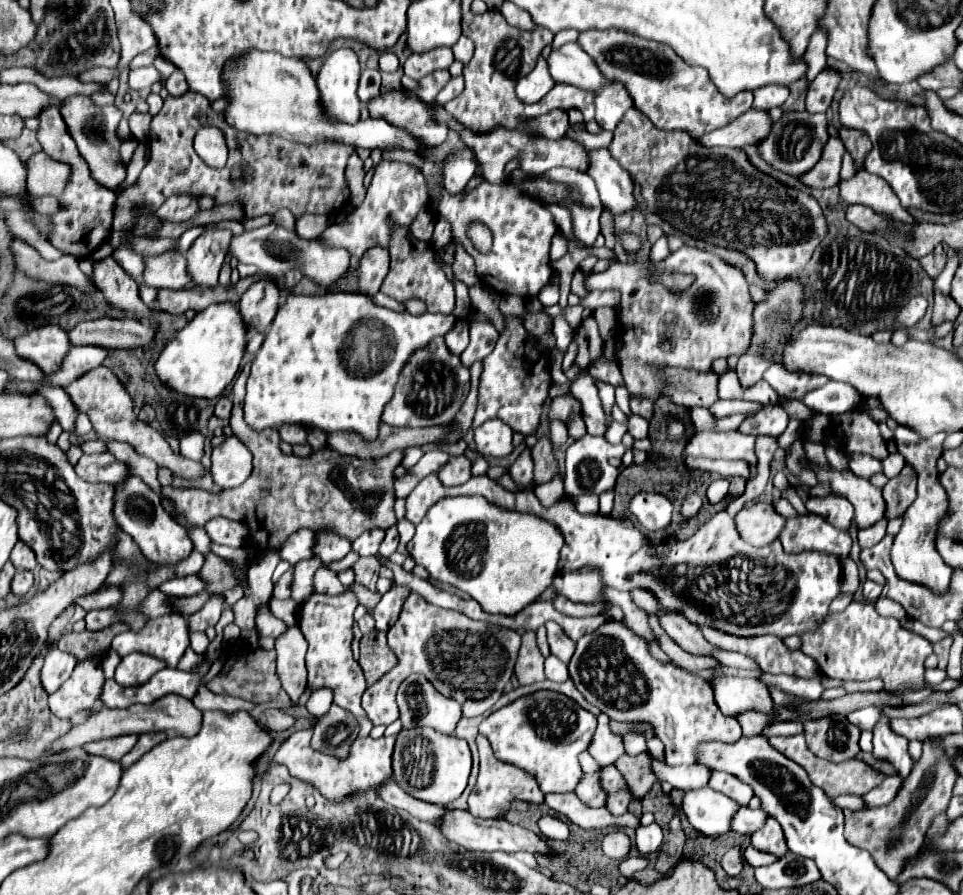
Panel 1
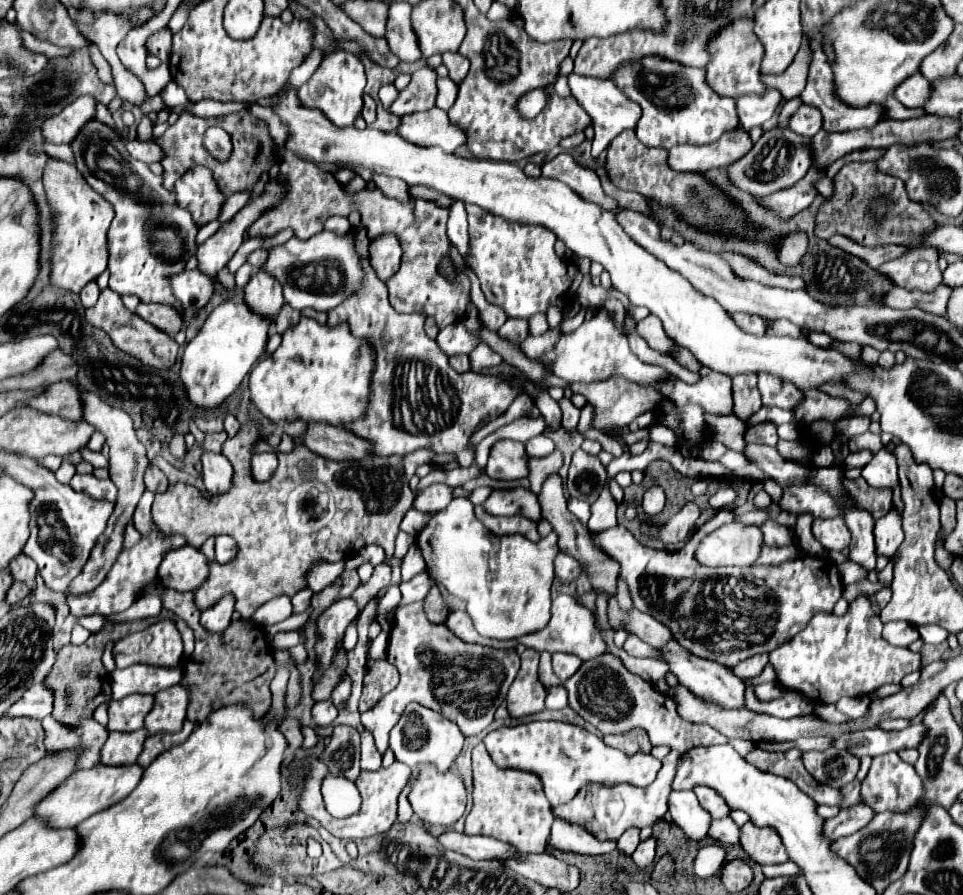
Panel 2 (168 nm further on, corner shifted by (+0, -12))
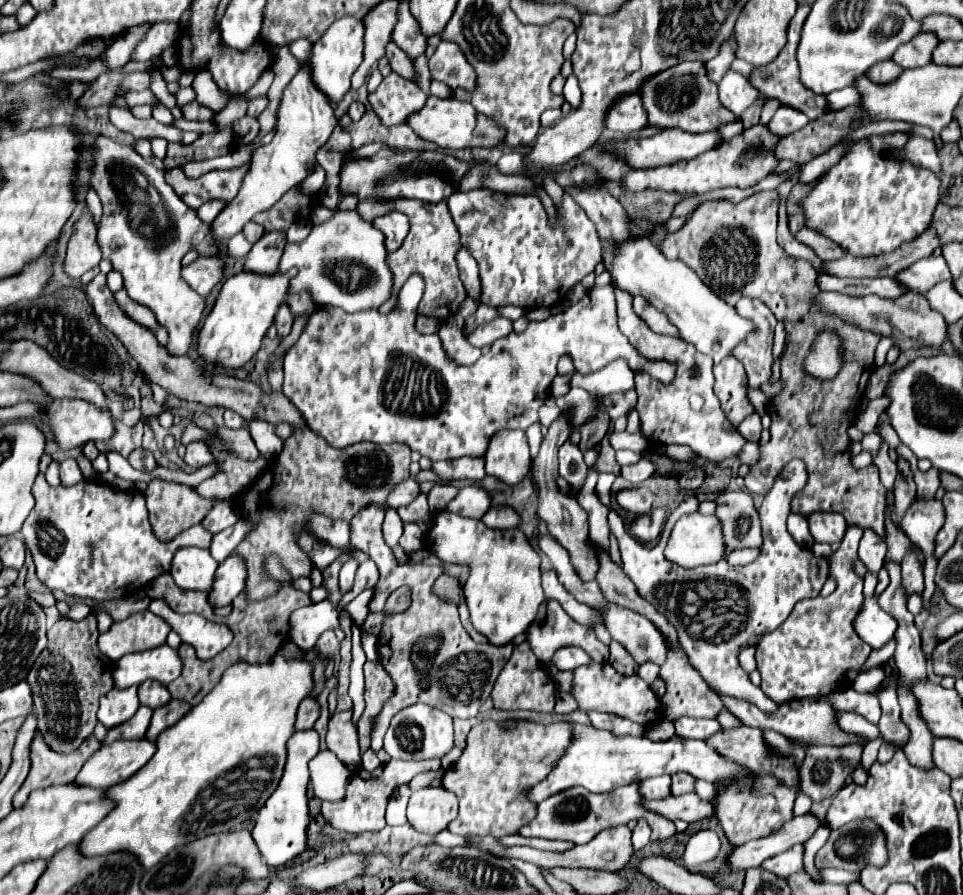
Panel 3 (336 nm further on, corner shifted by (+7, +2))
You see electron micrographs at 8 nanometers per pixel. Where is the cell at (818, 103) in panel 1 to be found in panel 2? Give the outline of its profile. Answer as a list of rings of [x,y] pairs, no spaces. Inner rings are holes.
[[[801,106],[791,118],[787,128],[793,130],[795,134],[803,134],[805,138],[813,138],[823,126],[821,112],[815,110],[813,106]]]

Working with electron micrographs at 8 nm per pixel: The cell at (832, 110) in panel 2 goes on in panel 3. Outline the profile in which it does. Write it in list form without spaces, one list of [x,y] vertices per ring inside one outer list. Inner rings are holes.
[[[798,6],[794,18],[792,18],[792,24],[788,28],[788,44],[784,46],[784,52],[780,52],[780,56],[776,56],[776,60],[772,60],[770,64],[766,64],[764,68],[756,68],[750,82],[764,94],[764,96],[772,96],[772,98],[778,98],[782,104],[788,104],[792,108],[798,108],[802,110],[810,120],[816,120],[820,118],[822,114],[830,112],[828,108],[828,102],[826,102],[826,96],[820,96],[820,94],[814,94],[812,90],[808,90],[802,82],[800,82],[800,68],[798,68],[798,62],[796,62],[796,50],[798,50],[798,44],[800,44],[800,34],[802,34],[802,26],[804,26],[804,20],[808,18],[808,12],[810,12],[810,6]]]

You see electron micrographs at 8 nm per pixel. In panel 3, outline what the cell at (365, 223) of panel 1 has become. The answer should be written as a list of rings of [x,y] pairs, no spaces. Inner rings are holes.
[[[410,276],[408,282],[402,286],[400,294],[398,294],[398,304],[394,310],[390,310],[388,314],[382,314],[378,308],[370,308],[370,310],[362,310],[362,312],[354,312],[354,314],[348,314],[344,312],[342,308],[336,308],[336,306],[318,306],[318,310],[310,316],[300,340],[286,352],[284,356],[284,396],[288,396],[292,400],[292,404],[302,412],[306,424],[314,430],[314,432],[320,432],[320,436],[324,436],[324,440],[328,440],[328,444],[332,444],[334,448],[346,448],[346,446],[352,446],[352,444],[358,444],[358,442],[374,442],[374,444],[392,444],[392,442],[404,442],[408,444],[412,450],[418,450],[422,456],[428,456],[430,460],[454,460],[454,458],[460,458],[460,456],[484,456],[486,448],[488,448],[488,440],[494,432],[502,430],[502,428],[520,428],[520,430],[526,430],[530,424],[538,422],[538,408],[544,404],[544,398],[546,398],[546,392],[548,392],[548,386],[550,386],[550,380],[554,380],[556,376],[556,364],[562,356],[570,356],[574,360],[574,366],[576,366],[576,372],[580,374],[592,374],[592,372],[598,372],[602,370],[606,364],[622,358],[628,362],[630,370],[634,374],[650,374],[652,378],[658,378],[660,382],[672,382],[674,376],[676,376],[676,364],[668,364],[666,360],[652,360],[652,358],[646,358],[642,356],[636,348],[632,348],[632,344],[628,344],[628,338],[618,330],[618,314],[616,314],[616,288],[612,284],[606,284],[602,288],[592,288],[586,292],[586,296],[570,306],[566,312],[560,312],[556,316],[550,316],[542,322],[530,322],[530,326],[526,328],[526,332],[510,332],[508,336],[496,340],[490,350],[486,354],[482,354],[482,358],[472,364],[472,366],[458,366],[454,364],[452,360],[448,360],[444,348],[442,348],[442,342],[438,336],[424,336],[420,334],[416,328],[414,328],[414,320],[416,320],[416,308],[422,300],[422,294],[424,294],[424,282],[420,280],[420,276]]]

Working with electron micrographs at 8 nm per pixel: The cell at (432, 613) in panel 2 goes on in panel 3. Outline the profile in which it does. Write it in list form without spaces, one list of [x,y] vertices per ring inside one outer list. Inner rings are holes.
[[[440,576],[436,582],[434,582],[434,590],[432,590],[436,596],[440,598],[446,598],[454,604],[460,604],[464,600],[462,596],[462,590],[460,590],[460,584],[456,578],[452,576]]]

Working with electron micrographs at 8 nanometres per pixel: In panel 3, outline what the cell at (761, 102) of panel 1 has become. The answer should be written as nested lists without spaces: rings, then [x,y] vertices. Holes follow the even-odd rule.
[[[730,70],[724,76],[724,80],[720,80],[718,94],[720,94],[722,104],[740,118],[758,100],[760,90],[754,88],[752,82],[748,78],[744,78],[742,74]]]

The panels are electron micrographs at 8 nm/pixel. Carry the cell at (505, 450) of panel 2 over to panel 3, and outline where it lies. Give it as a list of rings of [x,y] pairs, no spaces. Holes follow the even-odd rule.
[[[500,430],[490,438],[484,454],[486,474],[506,484],[518,484],[530,472],[530,446],[520,430]]]

